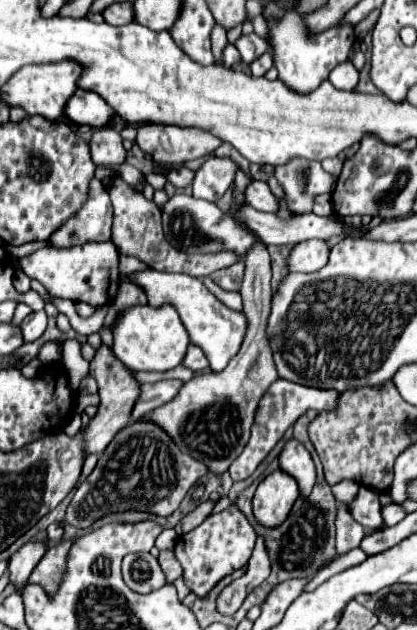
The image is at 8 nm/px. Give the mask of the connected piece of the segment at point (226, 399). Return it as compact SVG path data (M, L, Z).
M257 243L245 255L245 279L241 287L241 297L243 313L247 317L247 333L241 351L233 357L233 361L221 373L203 373L183 383L175 399L145 415L145 419L157 423L177 443L177 447L181 447L181 451L185 451L187 455L193 453L197 461L205 463L205 467L209 467L209 473L213 475L221 475L223 471L227 471L229 465L243 451L249 441L253 411L257 409L263 391L277 379L269 337L265 333L273 291L269 253L263 243Z

